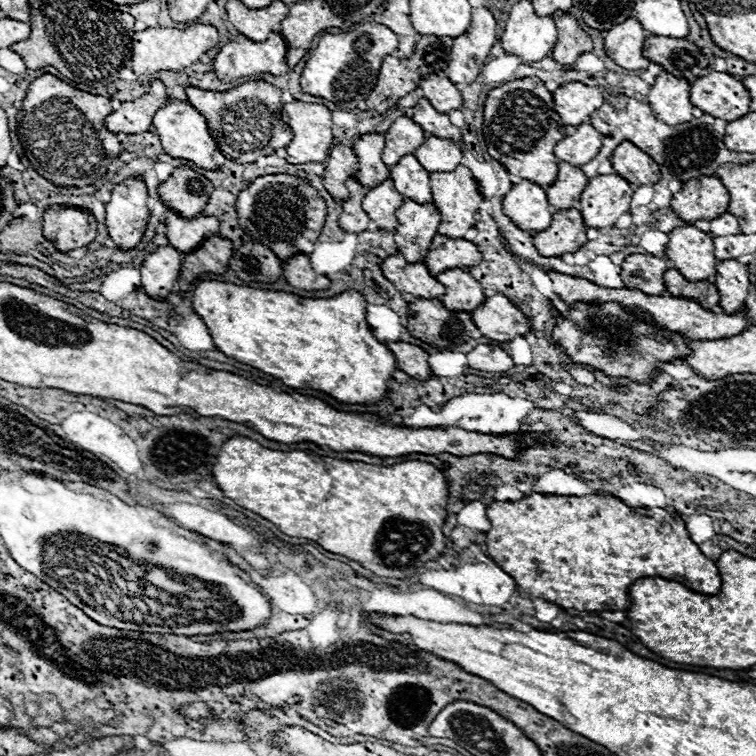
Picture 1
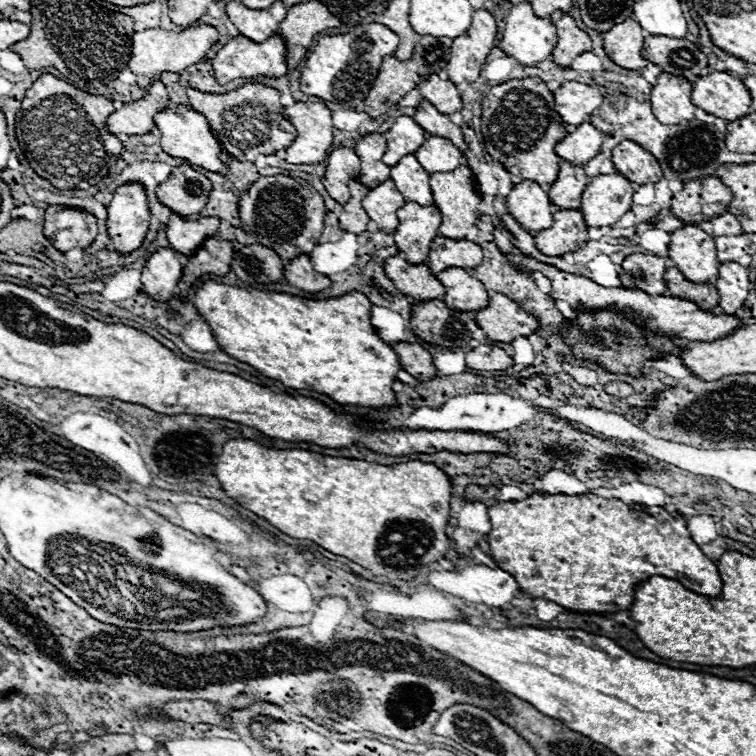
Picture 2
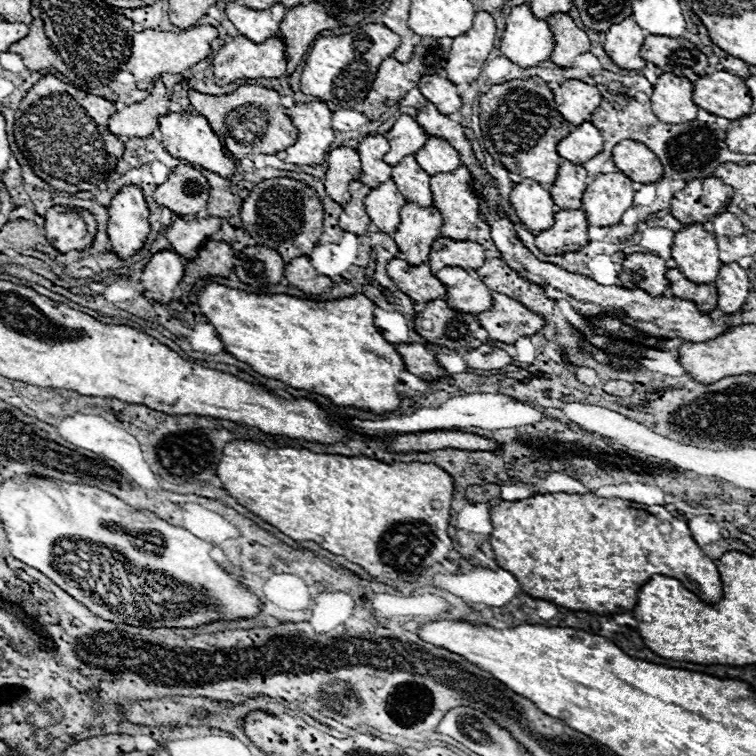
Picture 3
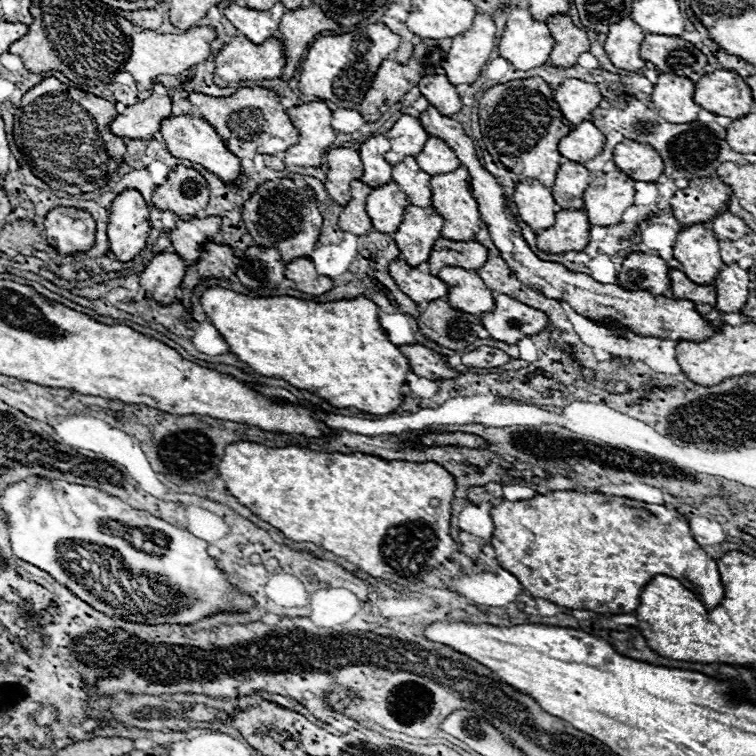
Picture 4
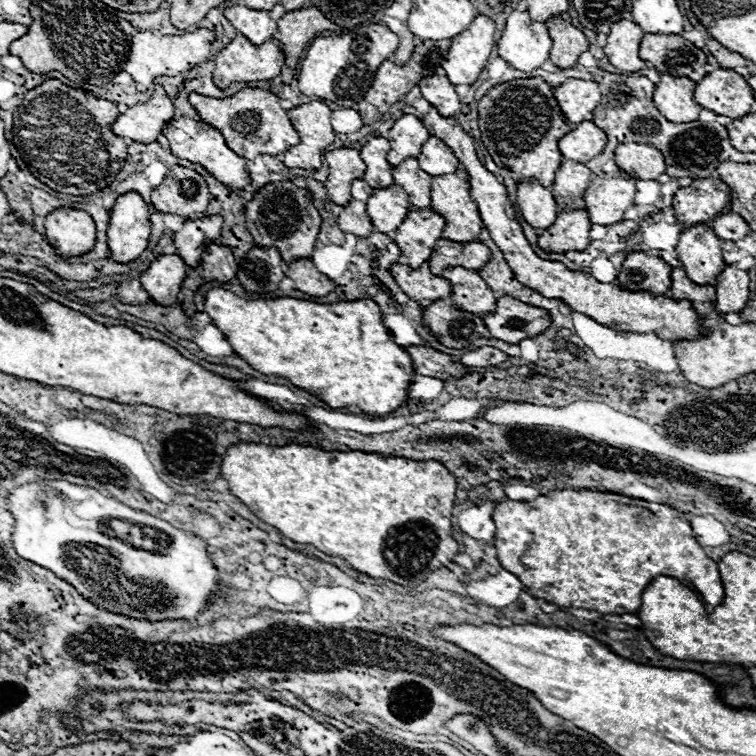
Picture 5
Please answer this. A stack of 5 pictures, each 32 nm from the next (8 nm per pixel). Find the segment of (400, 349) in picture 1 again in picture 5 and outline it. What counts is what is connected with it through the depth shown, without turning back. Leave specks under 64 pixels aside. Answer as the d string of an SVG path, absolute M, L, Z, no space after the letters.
M404 346L404 350L412 356L416 374L440 380L454 380L466 374L466 368L462 364L454 364L448 354L436 352L426 346Z

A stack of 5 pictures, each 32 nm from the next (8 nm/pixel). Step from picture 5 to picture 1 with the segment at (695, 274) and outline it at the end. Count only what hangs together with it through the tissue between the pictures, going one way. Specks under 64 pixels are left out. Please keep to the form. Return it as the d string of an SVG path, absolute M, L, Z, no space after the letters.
M682 226L668 232L664 258L668 258L674 268L680 268L688 280L708 280L716 274L718 260L714 258L712 238L694 226Z

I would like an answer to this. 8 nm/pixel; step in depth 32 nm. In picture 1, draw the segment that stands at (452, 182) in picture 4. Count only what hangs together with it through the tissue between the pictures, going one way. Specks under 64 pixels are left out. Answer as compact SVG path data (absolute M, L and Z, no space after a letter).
M460 164L452 172L432 172L430 174L430 190L432 190L434 206L442 214L442 222L440 222L438 232L444 234L444 236L452 236L452 238L464 238L464 234L474 226L476 210L478 210L478 206L482 202L478 182L476 182L474 174L470 172L470 168Z

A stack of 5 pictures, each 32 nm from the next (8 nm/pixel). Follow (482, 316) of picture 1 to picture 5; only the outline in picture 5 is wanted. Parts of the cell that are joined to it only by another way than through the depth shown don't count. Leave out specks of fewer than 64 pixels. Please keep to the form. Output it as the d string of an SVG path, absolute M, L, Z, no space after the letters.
M500 296L496 310L484 316L484 324L488 324L492 338L518 344L524 338L534 338L544 332L550 326L550 314L512 296Z

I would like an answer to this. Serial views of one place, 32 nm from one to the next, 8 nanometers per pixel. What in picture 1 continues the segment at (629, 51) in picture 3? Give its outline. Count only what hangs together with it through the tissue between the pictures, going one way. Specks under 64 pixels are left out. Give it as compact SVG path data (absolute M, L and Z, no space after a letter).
M636 18L612 26L604 36L604 48L612 60L626 70L644 70L650 60L642 56L646 32Z

